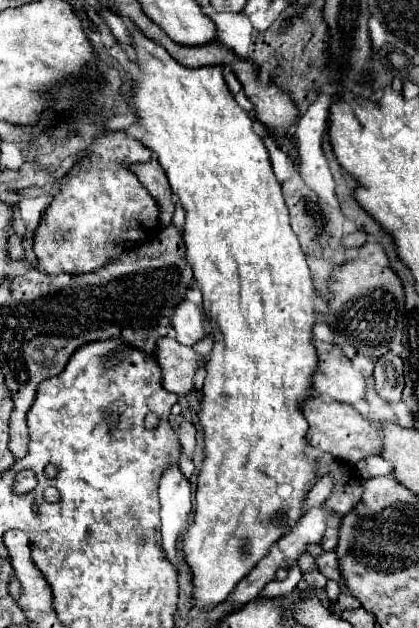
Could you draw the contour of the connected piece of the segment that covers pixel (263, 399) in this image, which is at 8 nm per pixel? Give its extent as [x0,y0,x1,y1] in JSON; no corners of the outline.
[132,29,318,607]

